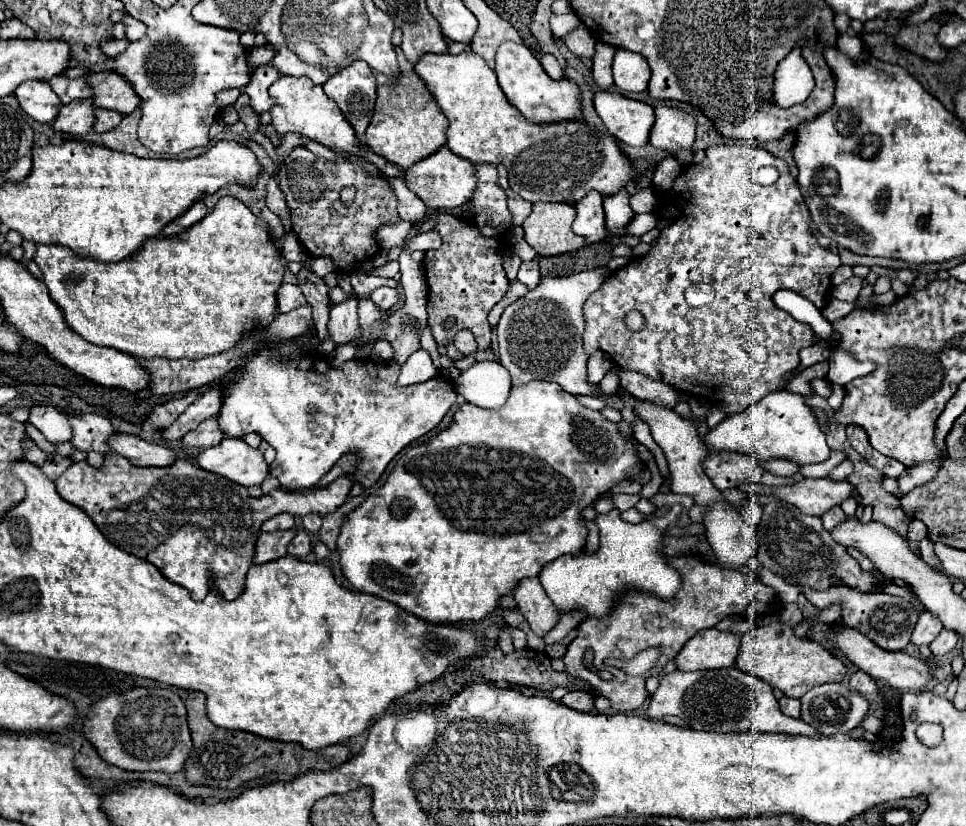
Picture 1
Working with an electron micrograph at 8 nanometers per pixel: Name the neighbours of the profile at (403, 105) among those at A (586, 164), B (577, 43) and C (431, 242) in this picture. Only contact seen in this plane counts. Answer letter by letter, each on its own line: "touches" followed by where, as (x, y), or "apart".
A: touches (436, 103)
B: apart
C: apart

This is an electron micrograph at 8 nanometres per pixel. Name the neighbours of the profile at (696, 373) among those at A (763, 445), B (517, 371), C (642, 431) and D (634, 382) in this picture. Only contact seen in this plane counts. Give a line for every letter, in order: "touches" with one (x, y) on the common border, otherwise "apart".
A: touches (756, 401)
B: touches (584, 316)
C: apart
D: touches (649, 378)

